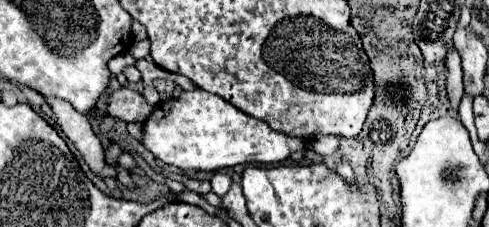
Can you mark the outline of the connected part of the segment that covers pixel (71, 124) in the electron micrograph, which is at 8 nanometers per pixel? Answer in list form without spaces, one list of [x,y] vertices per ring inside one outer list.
[[[46,97],[48,105],[52,107],[56,121],[64,135],[76,145],[76,149],[82,153],[84,161],[90,165],[90,169],[100,175],[100,177],[114,177],[116,171],[114,167],[105,162],[105,152],[99,138],[94,135],[90,121],[86,115],[78,113],[68,105],[68,101],[56,99],[56,97]]]

